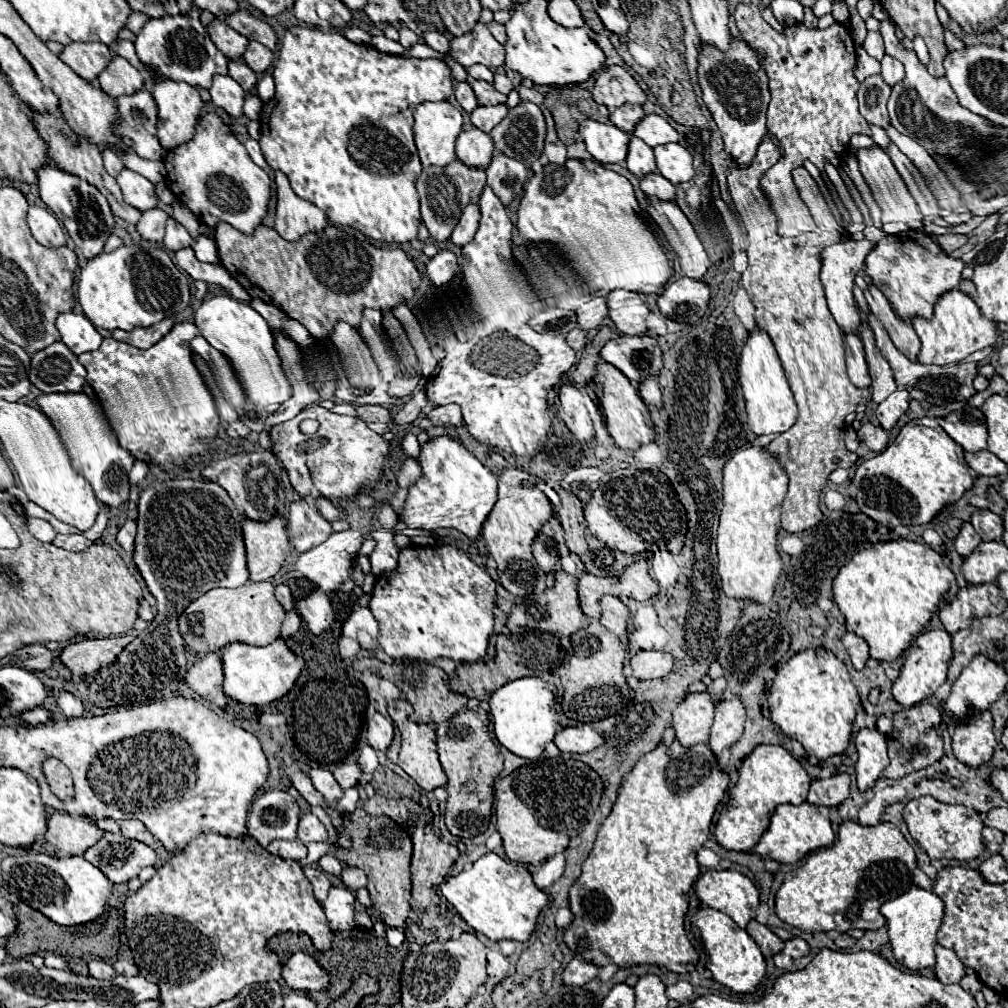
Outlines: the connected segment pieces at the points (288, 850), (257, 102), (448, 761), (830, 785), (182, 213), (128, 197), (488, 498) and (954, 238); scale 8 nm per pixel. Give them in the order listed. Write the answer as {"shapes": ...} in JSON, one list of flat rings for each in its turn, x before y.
{"shapes":[[[291,839,291,841,273,841,267,847,269,853,279,855,279,857,289,857,289,859,301,859,307,855,307,847,299,841,299,839]],[[247,95,243,113,245,113,247,119,259,119,259,115,261,115,261,99,257,95]],[[479,707,479,711,465,709,453,715,447,723,437,727,437,747,439,761,447,773,447,809,445,823,447,829,457,837,475,837,489,827,493,809,493,783,503,769,503,755,489,733,489,717]],[[847,773,831,775,827,779,815,779,811,781,807,803,839,807,849,797,849,785,851,785,851,777]],[[175,203,175,205,173,205,173,217,189,231,189,235,193,237,193,241,197,241,197,237,199,237,201,233,199,233,199,221,195,219,195,215,193,215,185,205]],[[123,169,117,175,117,183,123,191,123,197,129,205,133,205,139,211,147,211,157,207,157,195,155,195,155,185,151,181,147,181,143,175,131,171,131,169]],[[447,435,427,441,421,447,419,463,423,475,407,491,403,523,411,529,425,531,453,527,469,539,477,539,483,521,497,501,497,477,473,453]],[[935,235,935,241,941,247,941,251,953,253,955,249,959,249,967,243,967,235]]]}

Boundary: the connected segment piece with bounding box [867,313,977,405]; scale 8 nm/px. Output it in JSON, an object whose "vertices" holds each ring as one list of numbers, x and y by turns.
{"vertices":[[873,313,867,315,867,323,875,335,875,343,877,343,879,351,885,355,885,359,889,361,889,365,893,369,897,389,905,389,911,395,911,399,917,399,917,401,929,403,929,405,947,405,949,401,969,401,977,393,973,389,973,377,977,375,975,363,951,363,951,365,943,365,943,367,913,363,903,353,899,353,899,349,895,349,895,345,887,337,887,331,879,325,879,321,875,319]]}

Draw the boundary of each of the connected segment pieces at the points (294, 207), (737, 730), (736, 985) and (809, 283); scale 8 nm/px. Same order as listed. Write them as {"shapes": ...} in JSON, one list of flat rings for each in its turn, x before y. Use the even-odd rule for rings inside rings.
{"shapes":[[[275,173,277,185,277,215,275,215,275,231,287,239,297,241,305,233,319,233,329,223,325,213,313,203,297,197,289,185,285,173]],[[729,695,721,699,721,703,715,707,715,721,709,737,709,747,715,753,715,757,719,757,725,747,731,747,741,739,743,723,745,723,745,707,739,701,739,697]],[[701,907,691,917,691,923,701,933,701,941,709,955,709,971,713,973,713,979,735,993,753,993,765,977,765,959,751,935,743,931,731,917,711,907]],[[765,139,753,163,747,169,739,169,735,163,729,165,729,193,735,209,749,235,747,257,749,265,743,273,743,287,747,289,755,305,757,327,763,329,783,363,785,377,791,385,795,403,799,407,797,423,781,433,775,441,767,445,767,451,783,465,789,477,789,491,783,501,781,527,787,533,801,533,817,525,823,517,819,509,819,495,825,487,829,473,839,467,849,469,855,465,857,455,845,449,845,417,855,413,855,409,869,401,869,391,861,391,849,381,845,367,845,341,843,331,835,325,831,311,825,303,823,285,819,281,821,271,821,251,831,243,847,241,849,233,831,215,817,183,807,173,805,167,791,171,793,183,799,197,813,215,819,235,803,237,779,237,777,217,765,193,761,193,759,179,763,173,779,161,779,149]]]}

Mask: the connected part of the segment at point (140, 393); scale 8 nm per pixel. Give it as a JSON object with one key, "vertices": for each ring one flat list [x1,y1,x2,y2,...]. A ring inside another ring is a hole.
{"vertices":[[181,321,175,323,167,337,163,337,151,349,141,351,129,343,109,337,103,339,97,351,79,355,79,363,87,369,87,383,93,387,103,407,103,413,119,439,119,445,127,449,135,459,145,461,163,471,173,471,189,457,195,457,207,449,217,449,223,443,219,439,219,415,213,395,193,363,193,351,189,343,197,335,199,329,195,329,195,323]]}

